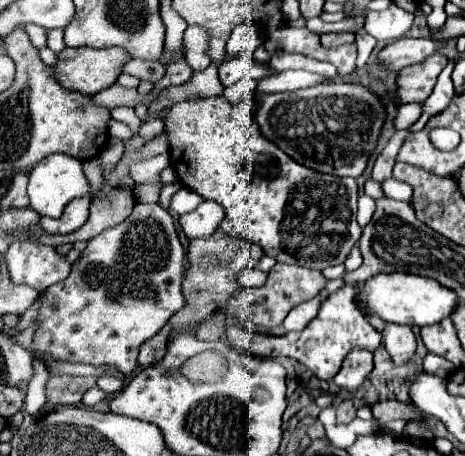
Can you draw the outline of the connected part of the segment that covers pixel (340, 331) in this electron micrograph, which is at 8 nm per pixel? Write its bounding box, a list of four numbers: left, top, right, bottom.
[225,286,381,380]

